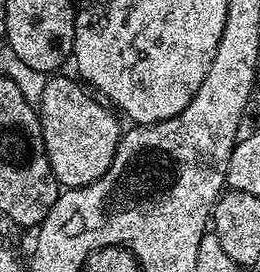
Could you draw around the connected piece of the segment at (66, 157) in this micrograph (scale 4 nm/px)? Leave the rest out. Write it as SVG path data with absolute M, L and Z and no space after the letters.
M65 74L50 75L45 81L39 105L41 129L45 153L58 185L62 189L78 188L107 174L121 141L123 125L112 116L114 113L105 104L95 102L92 91L84 83L61 75Z

